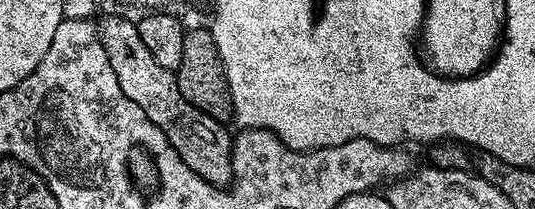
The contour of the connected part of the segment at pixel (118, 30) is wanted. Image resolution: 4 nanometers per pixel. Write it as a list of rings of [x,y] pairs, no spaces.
[[[108,18],[98,26],[100,42],[103,44],[106,56],[114,70],[122,92],[164,135],[172,138],[180,152],[195,167],[194,173],[207,182],[227,185],[234,176],[232,169],[233,135],[228,135],[229,127],[206,116],[182,92],[176,83],[176,75],[171,70],[162,68],[154,56],[142,44],[142,36],[138,36],[138,28],[133,19]]]

